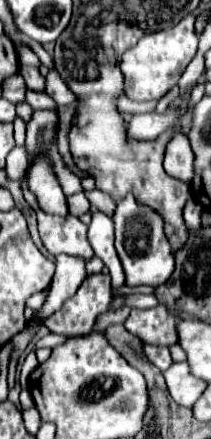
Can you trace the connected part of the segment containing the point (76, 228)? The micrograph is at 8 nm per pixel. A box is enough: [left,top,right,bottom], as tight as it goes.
[22,180,92,260]

